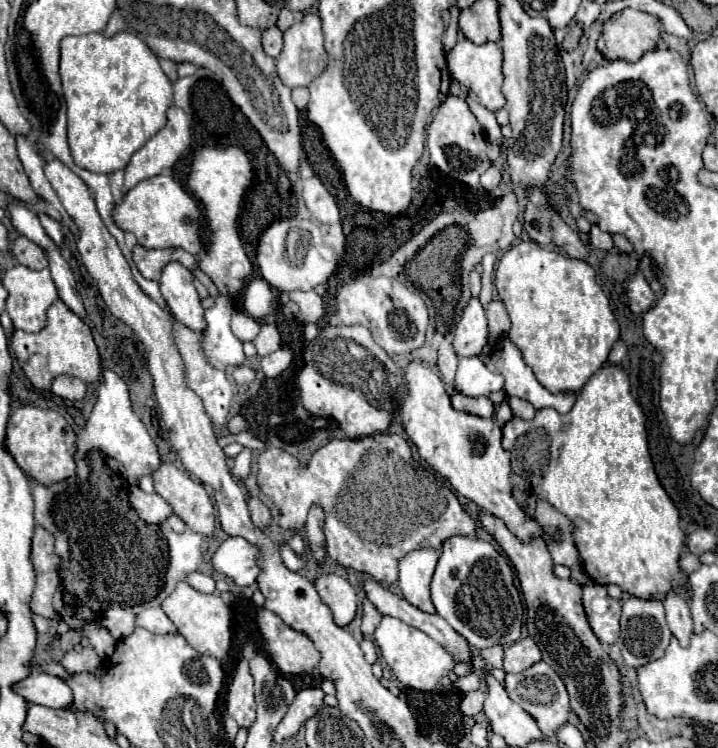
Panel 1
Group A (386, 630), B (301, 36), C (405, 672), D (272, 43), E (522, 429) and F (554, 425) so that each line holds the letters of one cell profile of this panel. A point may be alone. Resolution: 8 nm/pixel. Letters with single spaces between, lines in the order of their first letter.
A C
B
D
E F

